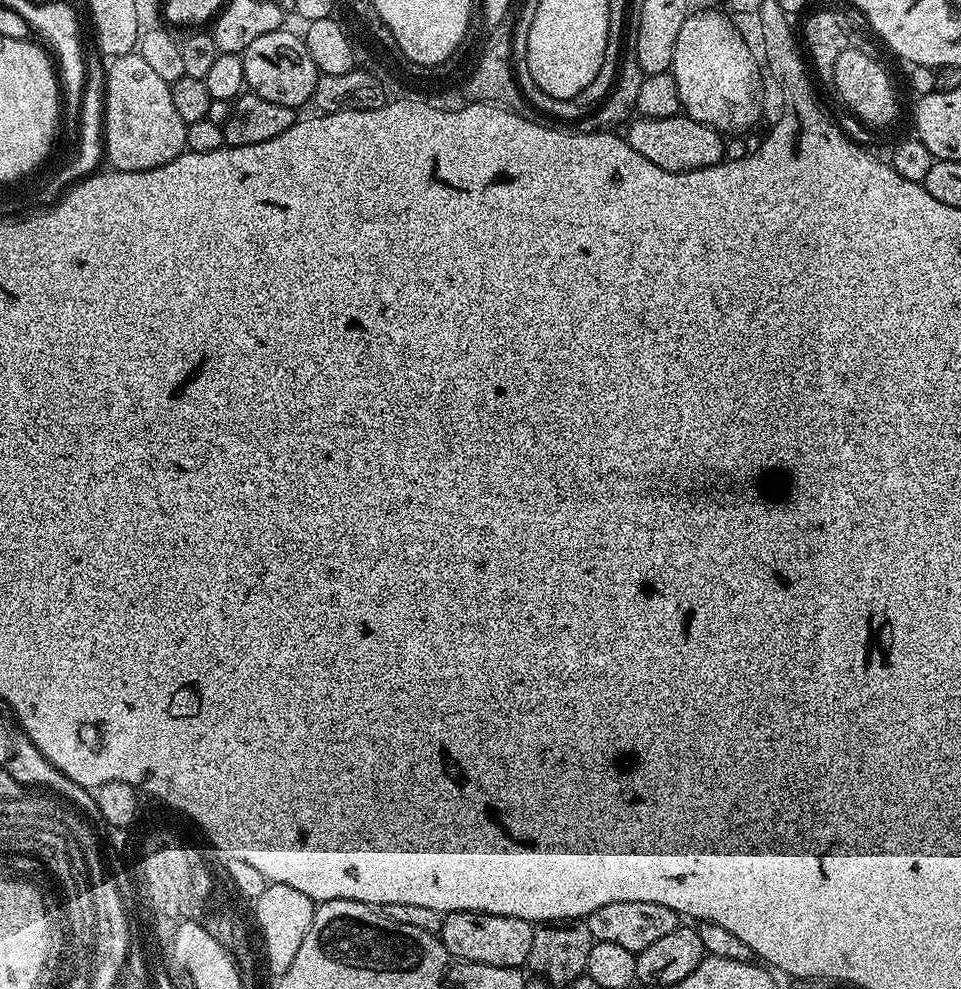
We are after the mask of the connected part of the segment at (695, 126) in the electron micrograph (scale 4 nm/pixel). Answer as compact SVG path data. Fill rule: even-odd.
M677 114L666 118L640 116L629 123L628 145L642 158L662 166L662 170L671 172L693 172L720 163L725 159L725 137L702 122L694 122L689 116Z

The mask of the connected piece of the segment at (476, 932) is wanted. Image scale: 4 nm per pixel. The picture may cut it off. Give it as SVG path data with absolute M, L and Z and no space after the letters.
M450 912L444 916L438 935L448 953L460 960L499 968L523 969L530 958L530 945L534 943L534 924L522 918L485 912Z

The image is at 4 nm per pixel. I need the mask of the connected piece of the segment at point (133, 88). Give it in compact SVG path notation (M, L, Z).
M139 51L128 52L124 56L111 57L106 68L106 91L104 93L104 123L102 125L102 148L106 153L106 160L109 160L111 167L117 172L141 172L142 170L154 170L158 166L166 166L166 162L174 162L187 149L188 125L182 122L178 110L174 107L172 97L172 85L162 82L162 77L141 58Z

